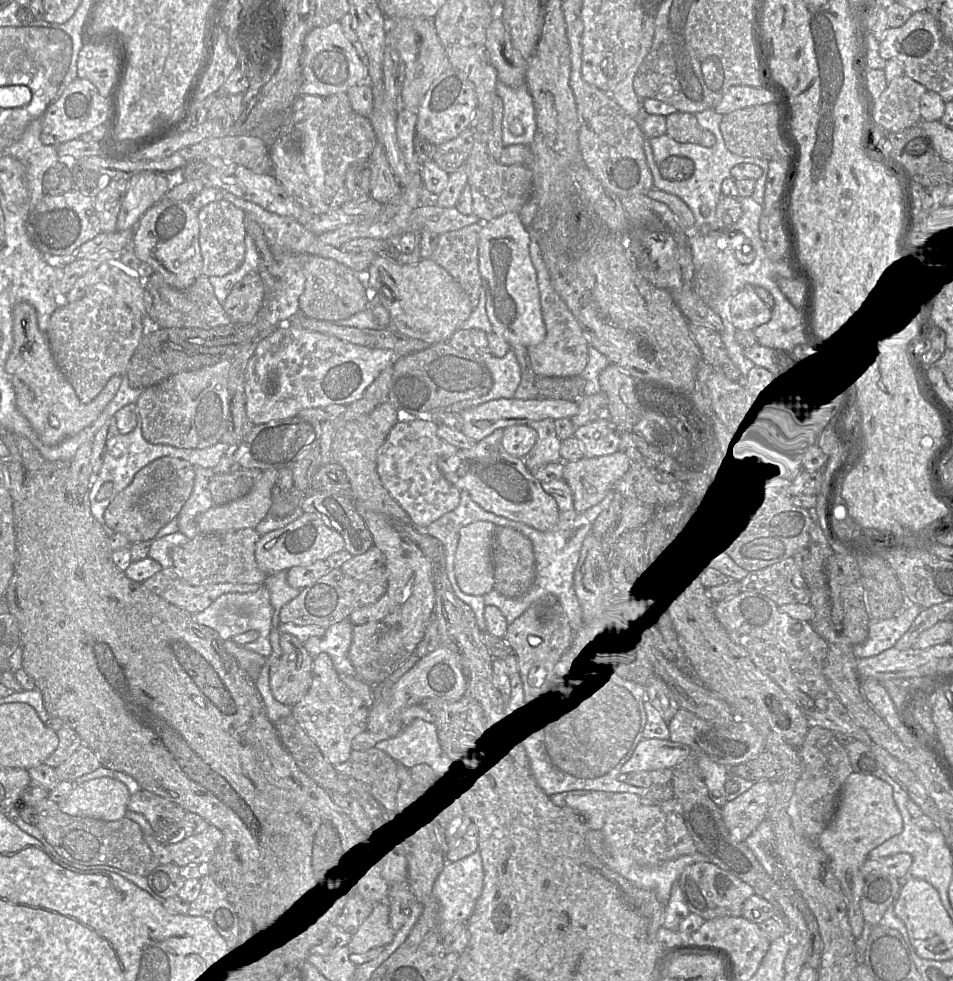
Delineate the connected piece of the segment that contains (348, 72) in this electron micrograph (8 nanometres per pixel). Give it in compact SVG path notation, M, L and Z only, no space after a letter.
M340 22L315 27L307 34L304 40L302 74L300 95L317 95L322 98L347 93L351 87L366 82L369 78L367 63L345 36Z

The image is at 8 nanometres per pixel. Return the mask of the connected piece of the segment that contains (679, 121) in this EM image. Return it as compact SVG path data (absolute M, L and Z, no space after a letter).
M678 111L668 115L666 134L680 143L692 143L704 147L712 147L716 143L715 136L704 129L692 113Z

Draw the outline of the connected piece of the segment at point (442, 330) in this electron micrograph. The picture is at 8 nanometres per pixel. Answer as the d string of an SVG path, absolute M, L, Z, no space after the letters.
M383 253L377 254L368 267L370 274L370 293L377 293L391 317L391 326L407 337L434 344L449 341L460 329L461 324L469 318L473 311L469 296L461 285L441 265L429 259L421 259L417 264L399 264L389 260Z

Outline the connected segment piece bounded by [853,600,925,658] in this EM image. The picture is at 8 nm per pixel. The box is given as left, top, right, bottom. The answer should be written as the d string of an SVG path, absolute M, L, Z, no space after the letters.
M907 600L897 615L884 620L870 620L866 640L853 646L855 657L869 658L893 647L923 609L925 608Z

